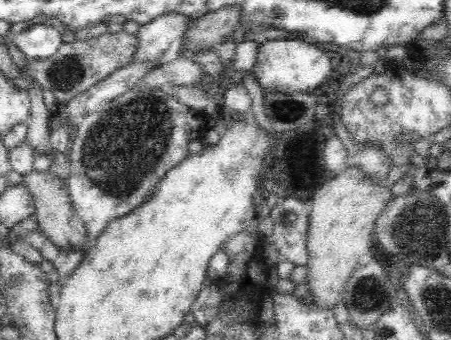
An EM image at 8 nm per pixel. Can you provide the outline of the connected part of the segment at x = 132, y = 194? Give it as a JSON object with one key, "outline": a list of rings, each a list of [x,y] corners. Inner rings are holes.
{"outline":[[[133,87],[130,91],[125,91],[124,95],[113,99],[113,102],[108,102],[102,111],[95,111],[83,119],[67,152],[70,170],[65,183],[72,208],[86,226],[88,243],[81,250],[63,250],[47,245],[43,233],[39,231],[30,234],[28,238],[31,246],[39,251],[44,259],[53,263],[61,287],[83,261],[85,251],[103,233],[105,227],[108,227],[114,219],[123,218],[124,215],[139,209],[145,201],[149,201],[157,185],[164,181],[168,172],[175,170],[184,159],[189,157],[187,144],[194,139],[200,140],[201,135],[209,129],[208,118],[197,109],[191,108],[188,103],[169,97],[164,89],[149,91],[149,89]]]}

